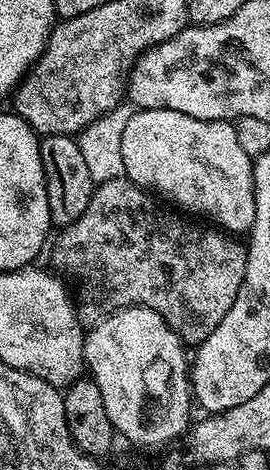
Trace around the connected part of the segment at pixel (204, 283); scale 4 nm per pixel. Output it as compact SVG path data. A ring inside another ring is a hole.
M127 177L99 183L92 191L90 204L86 204L86 212L82 212L74 224L63 227L57 233L60 235L56 238L52 258L56 261L57 271L65 275L77 274L84 281L80 286L80 298L78 294L81 319L99 320L127 306L145 306L158 312L181 342L196 348L207 340L218 324L222 324L222 316L230 312L244 283L248 251L245 243L233 235L202 224L194 226L167 214L159 204L149 191L135 186Z

